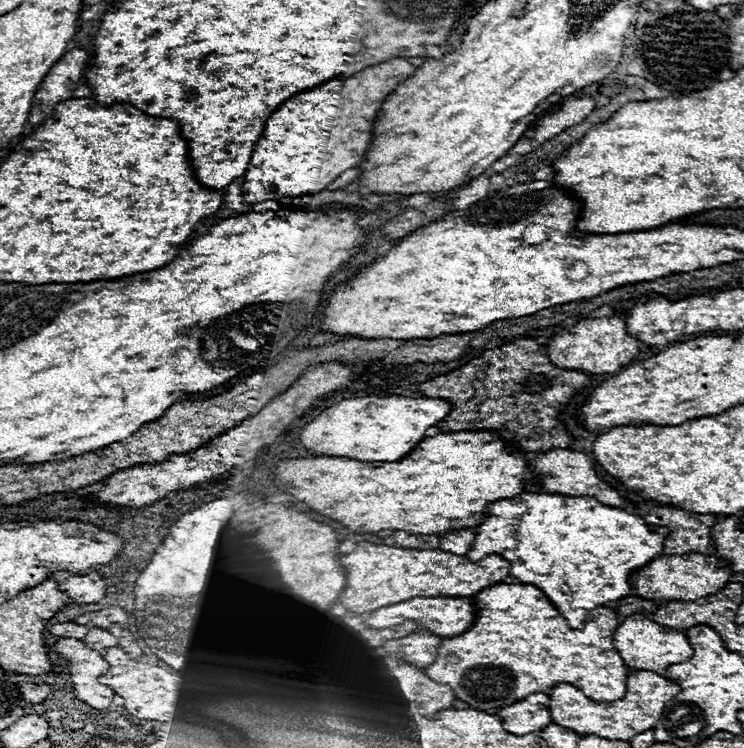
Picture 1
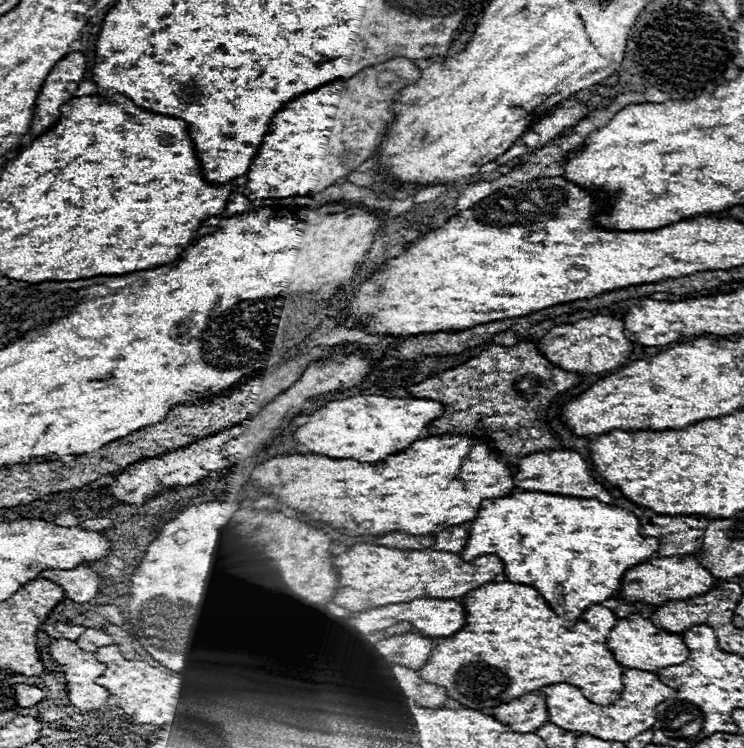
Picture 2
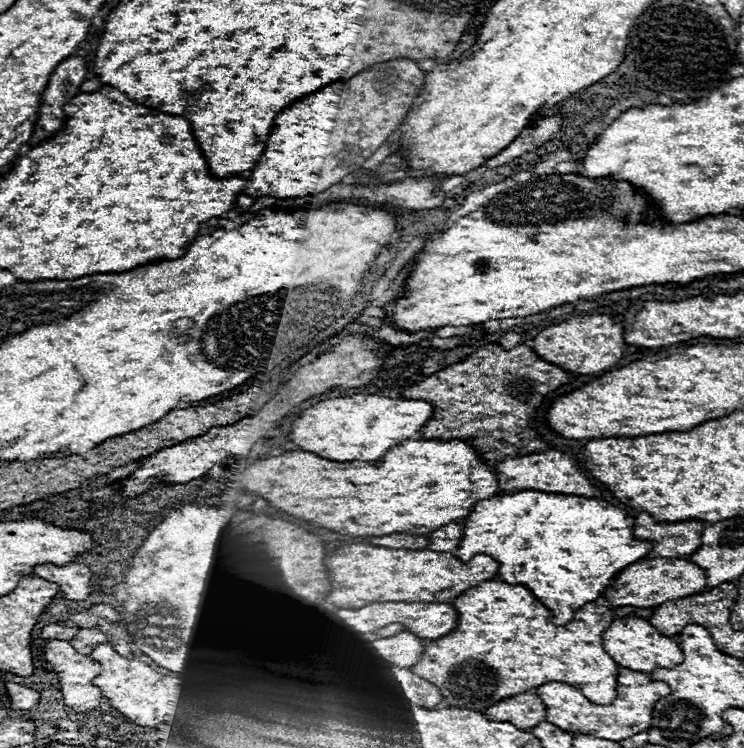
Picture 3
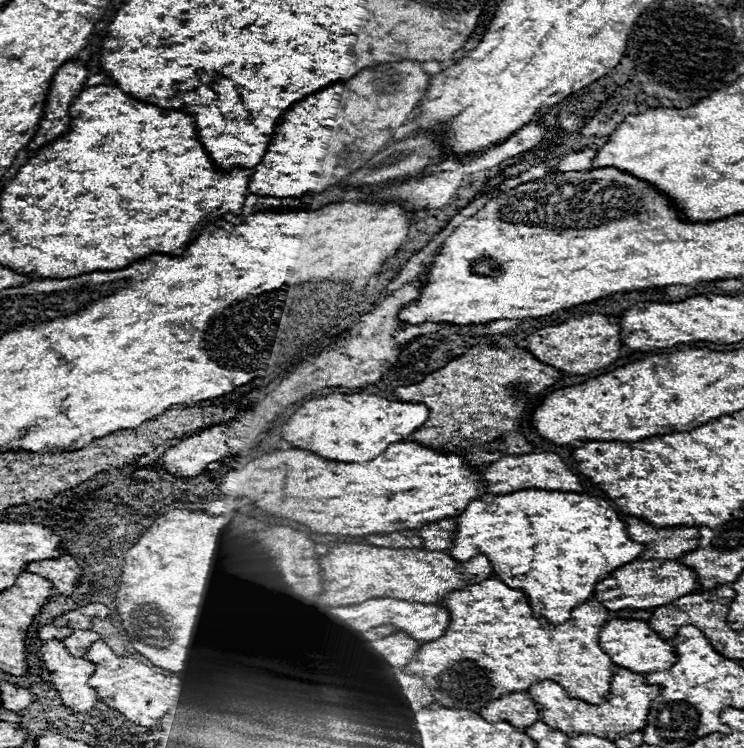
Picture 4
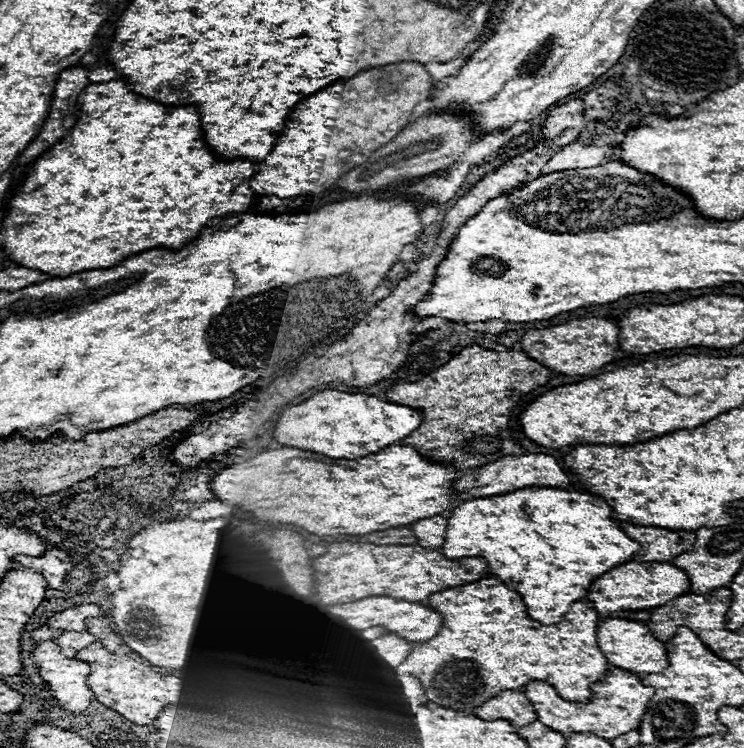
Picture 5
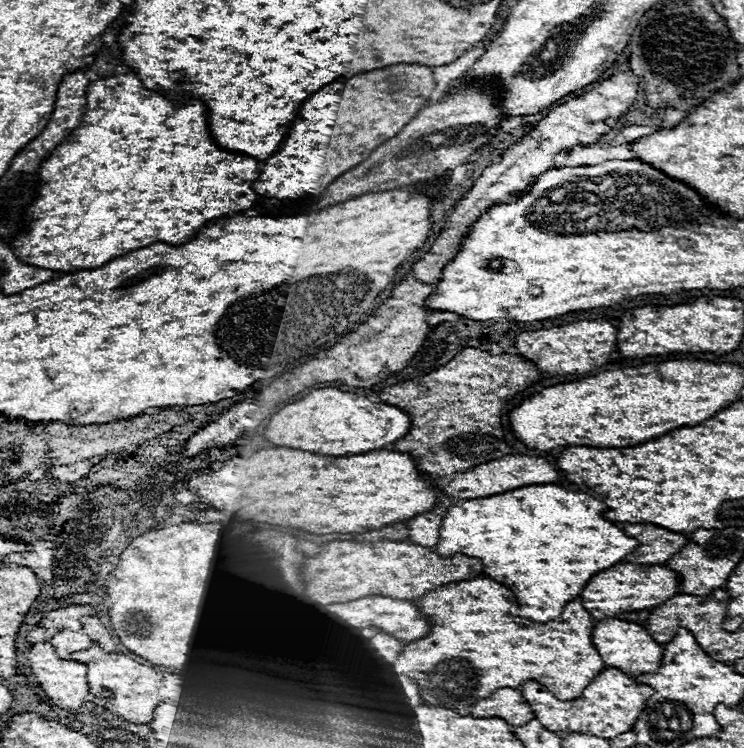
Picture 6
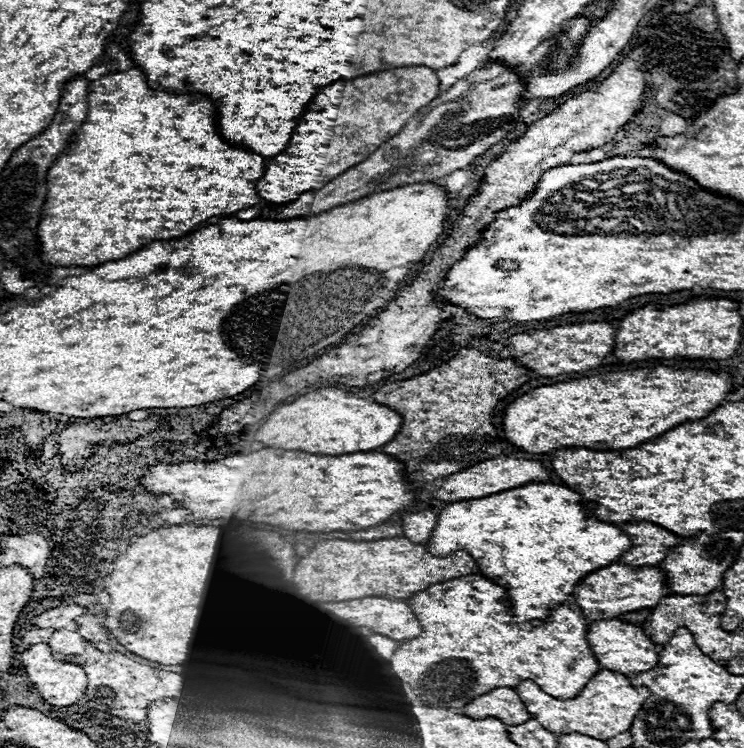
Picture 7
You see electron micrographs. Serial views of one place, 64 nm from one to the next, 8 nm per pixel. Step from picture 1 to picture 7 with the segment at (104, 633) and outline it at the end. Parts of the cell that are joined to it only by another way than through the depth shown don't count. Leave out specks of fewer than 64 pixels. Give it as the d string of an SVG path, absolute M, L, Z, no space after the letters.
M56 630L50 638L50 648L54 658L64 660L68 654L80 654L86 648L86 638L82 638L78 632L70 632L70 630Z

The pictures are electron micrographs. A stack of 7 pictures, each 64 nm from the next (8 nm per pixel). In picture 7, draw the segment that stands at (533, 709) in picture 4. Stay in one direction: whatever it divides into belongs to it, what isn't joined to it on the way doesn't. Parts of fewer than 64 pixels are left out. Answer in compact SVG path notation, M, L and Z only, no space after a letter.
M496 688L484 696L478 696L464 708L466 716L472 718L486 718L494 716L500 718L504 724L524 724L530 720L530 712L526 710L524 702L520 700L518 692L514 688Z

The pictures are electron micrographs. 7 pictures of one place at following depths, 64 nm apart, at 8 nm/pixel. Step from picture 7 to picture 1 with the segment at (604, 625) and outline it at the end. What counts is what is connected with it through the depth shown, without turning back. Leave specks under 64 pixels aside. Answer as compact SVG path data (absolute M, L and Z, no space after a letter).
M632 614L628 616L614 632L612 636L614 640L614 648L620 652L622 660L630 666L630 668L638 668L638 670L652 670L652 672L666 672L666 666L672 666L672 664L680 664L680 662L686 662L690 660L692 656L692 648L686 640L686 634L682 630L674 630L674 628L668 628L668 626L660 626L656 622L652 622L650 618L646 616L638 616L638 614Z

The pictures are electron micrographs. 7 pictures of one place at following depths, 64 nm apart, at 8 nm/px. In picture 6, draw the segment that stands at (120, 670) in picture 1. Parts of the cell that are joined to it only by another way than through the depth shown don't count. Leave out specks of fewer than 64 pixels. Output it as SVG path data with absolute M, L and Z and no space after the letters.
M96 642L88 650L76 652L70 658L86 664L90 694L96 694L94 702L134 724L148 724L154 716L154 708L160 702L180 700L180 696L182 696L182 686L184 686L182 676L158 672L158 670L154 670L154 666L138 664L136 660L132 660L124 654L104 652Z

